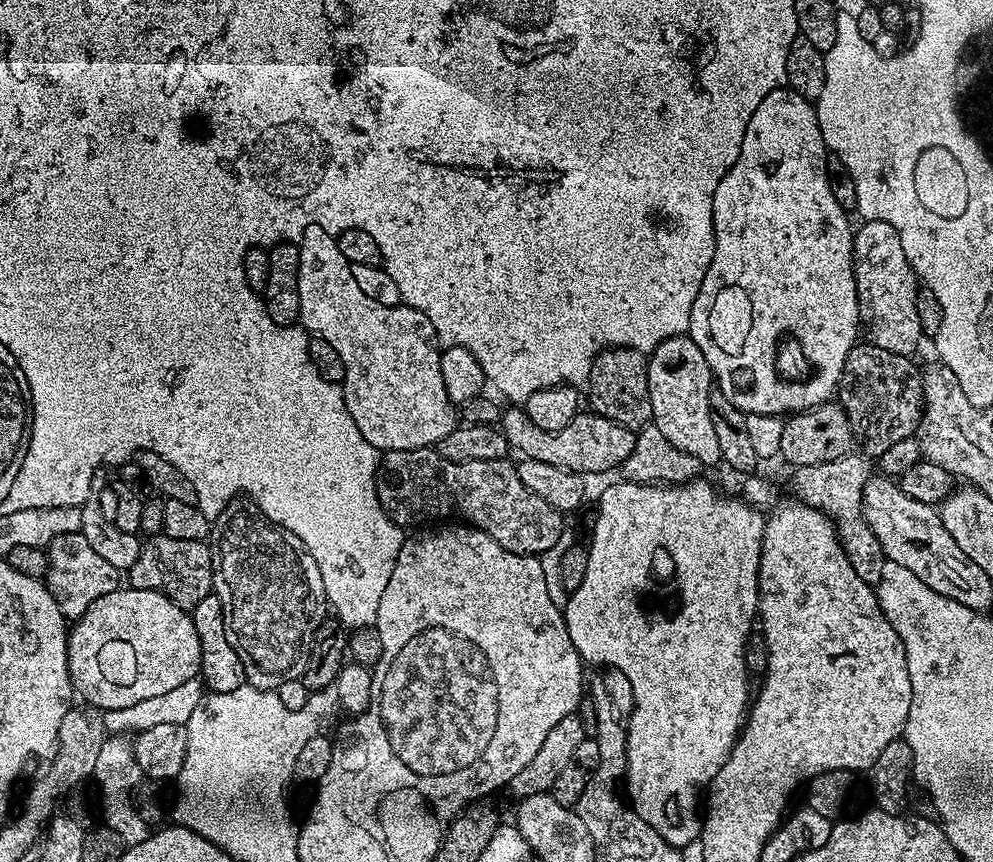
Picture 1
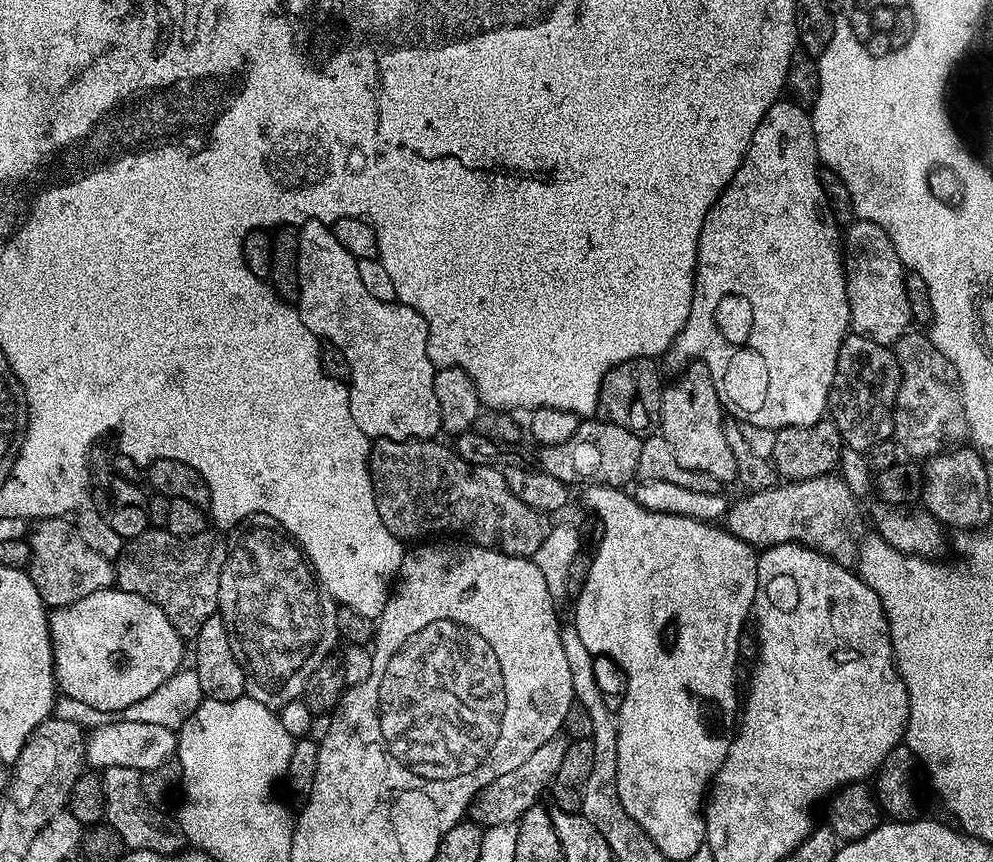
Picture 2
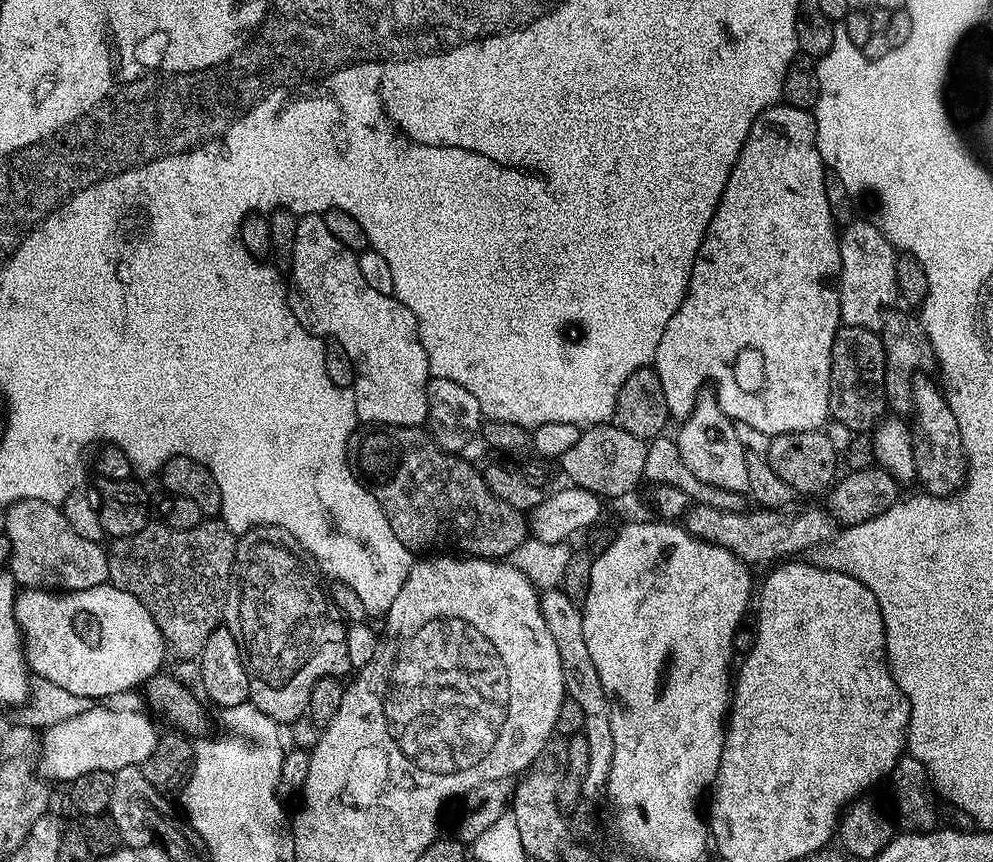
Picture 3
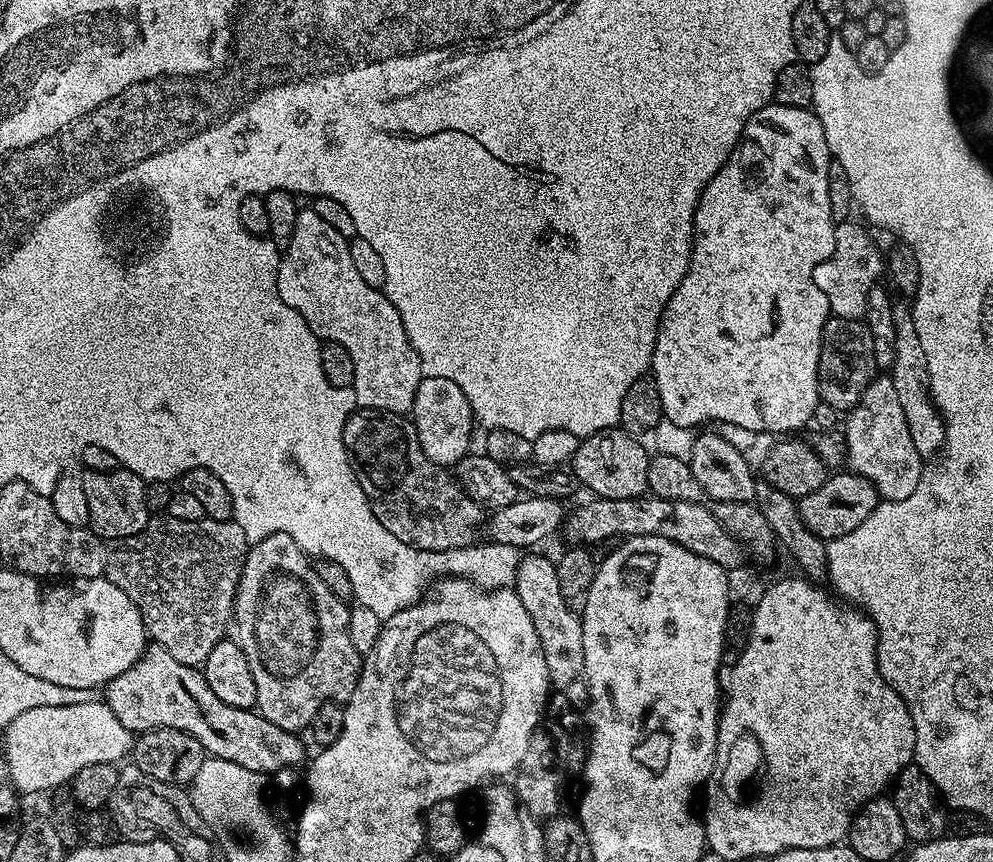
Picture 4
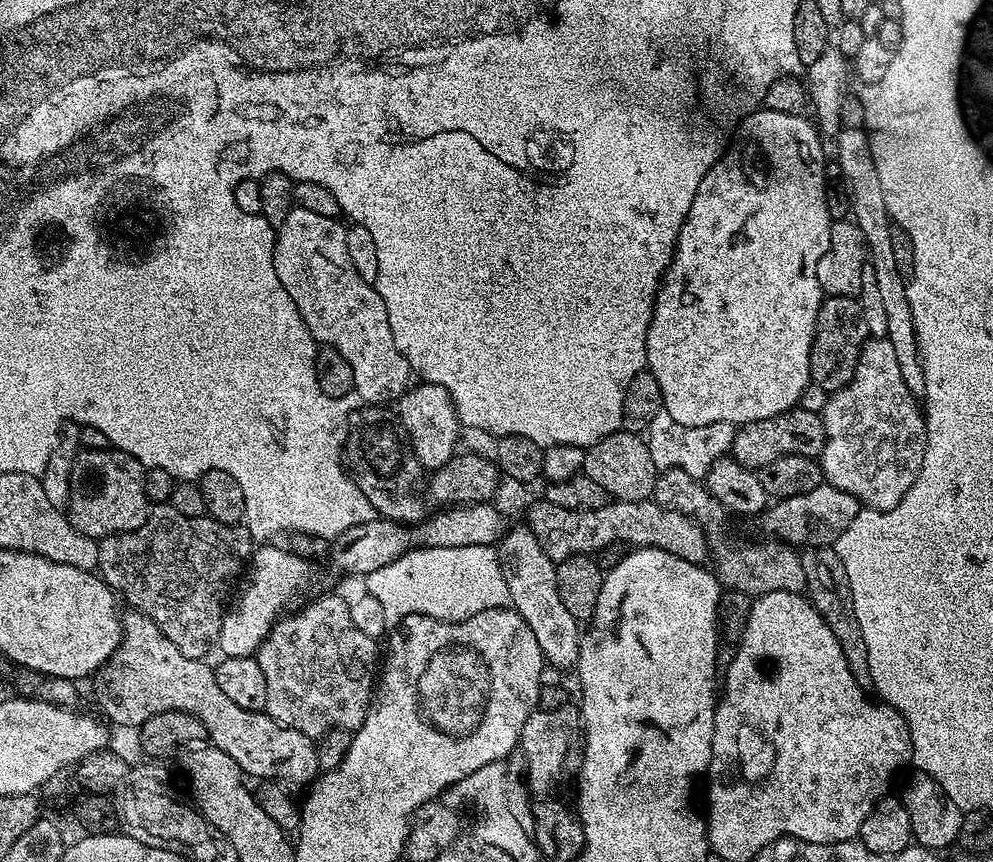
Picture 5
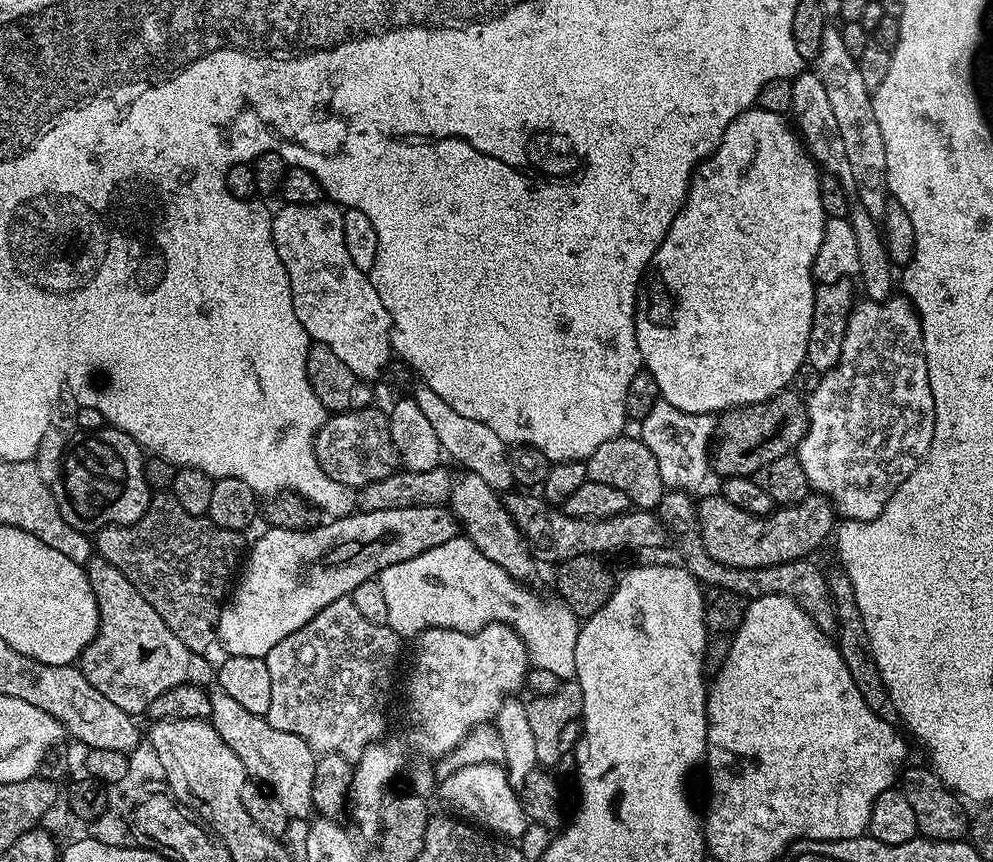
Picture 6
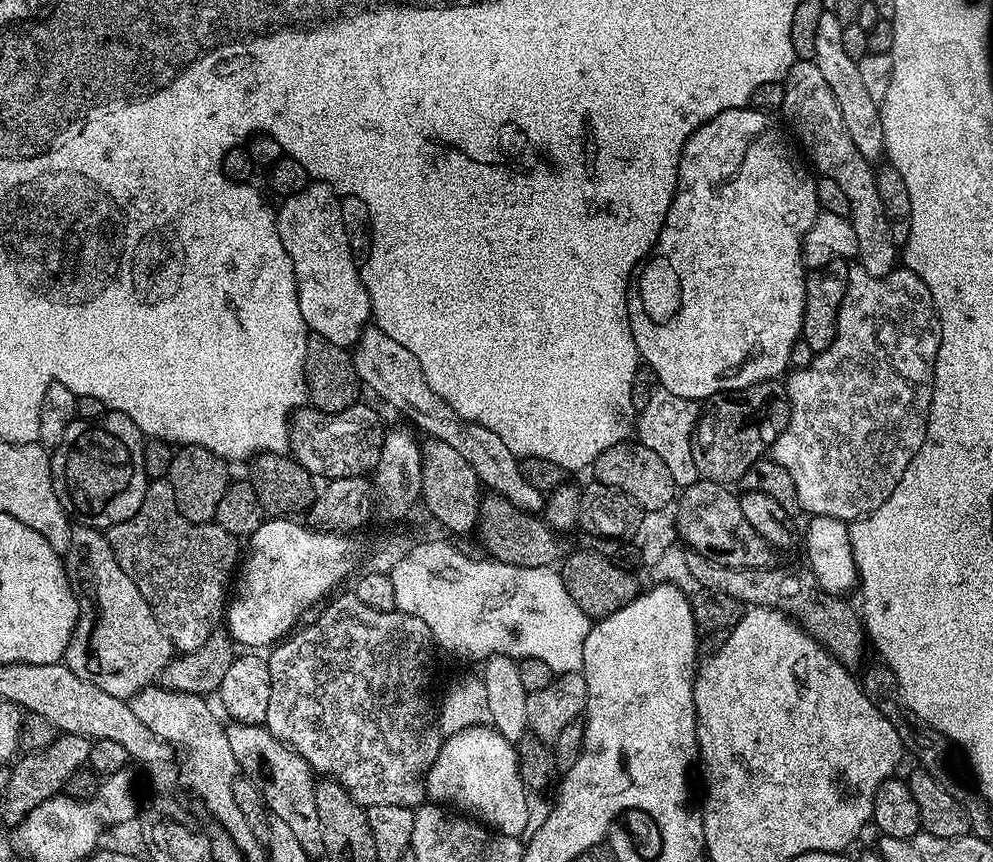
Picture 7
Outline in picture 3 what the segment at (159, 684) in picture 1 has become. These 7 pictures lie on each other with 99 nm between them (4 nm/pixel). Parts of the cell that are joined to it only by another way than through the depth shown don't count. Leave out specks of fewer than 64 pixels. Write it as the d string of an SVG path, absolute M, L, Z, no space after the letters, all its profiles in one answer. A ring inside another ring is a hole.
M111 582L77 592L26 588L17 595L14 614L25 640L29 669L39 679L49 680L83 698L102 702L107 695L118 691L139 689L163 669L160 667L166 659L164 638L154 618L150 618L150 610L146 610L134 594L114 587Z

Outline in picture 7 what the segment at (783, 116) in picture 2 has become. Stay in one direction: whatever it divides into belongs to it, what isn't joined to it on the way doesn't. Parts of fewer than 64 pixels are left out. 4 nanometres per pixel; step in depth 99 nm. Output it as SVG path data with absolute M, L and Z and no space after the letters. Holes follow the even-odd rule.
M751 106L731 108L725 112L719 112L714 118L710 118L702 126L698 126L698 130L694 130L694 134L690 134L680 155L676 193L670 202L667 214L664 215L662 230L658 234L652 251L639 265L638 271L632 279L628 281L630 330L634 334L634 342L640 351L641 361L652 371L655 383L661 389L676 394L678 398L704 402L711 397L719 396L721 392L737 392L746 386L761 384L763 380L776 380L780 378L780 375L783 377L789 371L788 363L792 360L796 340L798 344L801 339L800 327L804 321L804 282L806 279L802 238L810 230L817 212L821 211L821 206L816 201L817 177L806 167L805 161L798 155L797 149L795 147L792 149L788 145L789 137L787 135L784 137L780 133L781 125L779 123L776 125L772 120L775 119L769 113L757 112Z

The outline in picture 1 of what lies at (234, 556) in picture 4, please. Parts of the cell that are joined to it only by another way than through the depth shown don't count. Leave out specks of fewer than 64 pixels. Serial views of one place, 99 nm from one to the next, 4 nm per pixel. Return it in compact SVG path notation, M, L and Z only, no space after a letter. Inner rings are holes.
M163 534L145 539L140 545L138 562L128 568L127 583L160 592L181 608L191 610L214 592L214 552L208 546L203 540L179 540Z

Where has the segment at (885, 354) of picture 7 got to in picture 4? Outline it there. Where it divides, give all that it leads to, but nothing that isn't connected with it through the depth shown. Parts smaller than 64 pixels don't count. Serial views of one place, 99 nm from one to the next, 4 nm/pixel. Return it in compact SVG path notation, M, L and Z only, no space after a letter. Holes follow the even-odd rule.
M877 375L866 386L862 398L847 413L848 420L842 425L846 450L848 451L847 467L856 472L862 478L869 480L878 490L881 501L901 500L907 498L918 486L918 478L922 478L926 467L925 461L914 450L914 442L910 439L910 430L906 427L906 414L902 414L898 394L894 390L894 382L891 375Z

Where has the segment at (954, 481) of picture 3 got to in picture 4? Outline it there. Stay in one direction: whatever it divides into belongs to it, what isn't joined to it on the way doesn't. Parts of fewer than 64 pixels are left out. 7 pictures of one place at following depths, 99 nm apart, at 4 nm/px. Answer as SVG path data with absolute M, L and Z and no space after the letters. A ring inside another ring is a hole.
M896 302L892 305L894 314L894 362L890 369L890 375L894 382L894 390L898 394L902 414L906 414L906 427L910 430L910 439L914 442L914 450L918 450L921 458L932 458L944 447L944 420L936 410L936 403L932 401L930 390L930 370L926 366L926 353L922 351L922 342L918 338L918 326L914 326L911 307L907 303Z

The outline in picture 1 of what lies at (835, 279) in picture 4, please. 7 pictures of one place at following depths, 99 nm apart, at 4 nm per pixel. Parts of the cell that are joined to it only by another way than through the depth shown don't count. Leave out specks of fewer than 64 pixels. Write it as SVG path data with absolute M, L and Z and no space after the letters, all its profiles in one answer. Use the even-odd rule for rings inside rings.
M863 221L852 238L852 265L860 322L867 343L882 346L882 350L890 350L894 354L912 356L922 341L916 301L918 281L910 262L906 262L898 230L894 230L890 222Z

